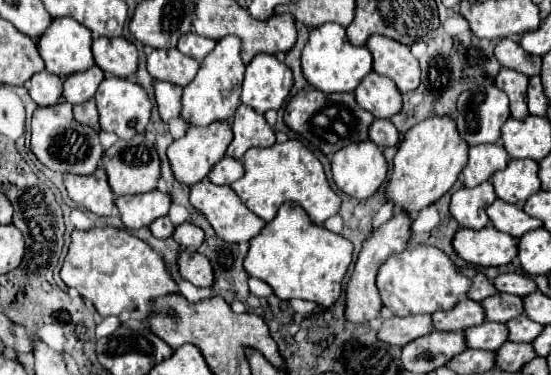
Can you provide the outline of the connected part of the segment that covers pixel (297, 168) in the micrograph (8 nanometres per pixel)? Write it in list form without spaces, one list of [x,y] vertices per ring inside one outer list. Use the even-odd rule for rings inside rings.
[[[287,140],[269,148],[251,148],[245,152],[243,160],[245,176],[233,182],[231,188],[241,198],[241,202],[265,222],[271,222],[275,218],[277,208],[283,202],[297,202],[315,224],[323,224],[329,216],[337,214],[341,198],[331,190],[321,162],[299,140]]]

